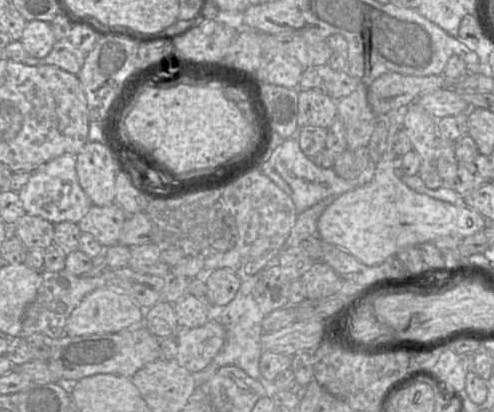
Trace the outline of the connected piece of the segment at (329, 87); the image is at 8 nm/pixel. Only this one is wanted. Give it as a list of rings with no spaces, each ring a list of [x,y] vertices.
[[[328,65],[306,67],[298,90],[319,90],[338,101],[358,88],[361,80],[343,71],[333,71]]]

